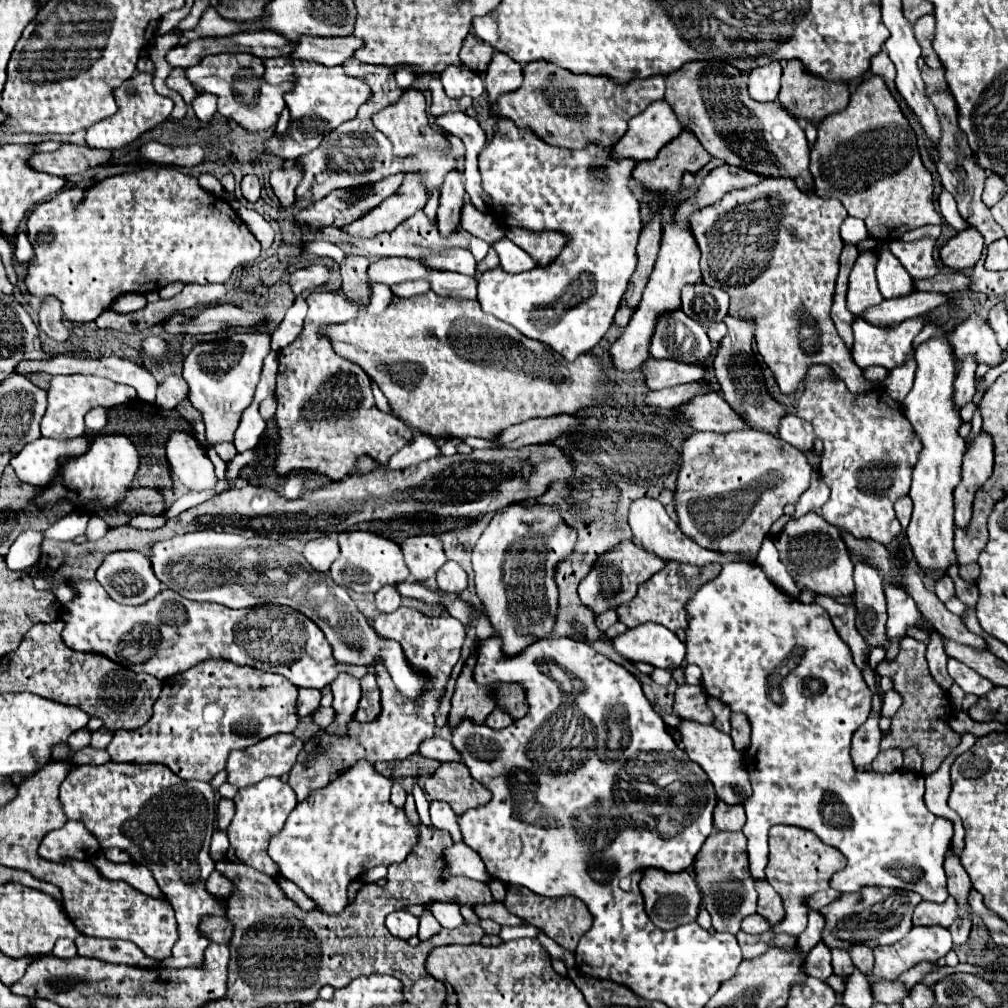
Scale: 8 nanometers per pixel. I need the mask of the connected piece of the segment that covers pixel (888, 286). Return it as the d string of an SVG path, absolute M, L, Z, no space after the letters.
M886 245L876 247L878 263L876 263L876 277L880 285L880 293L884 299L892 299L898 295L908 295L914 291L912 277L904 271L902 263L892 255Z

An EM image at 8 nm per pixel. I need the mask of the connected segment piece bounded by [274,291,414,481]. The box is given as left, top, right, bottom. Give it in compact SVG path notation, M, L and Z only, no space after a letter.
M328 291L310 293L306 303L308 315L302 333L278 353L278 409L274 421L280 439L276 443L274 469L282 477L292 471L308 471L324 475L330 481L342 481L358 475L358 459L362 455L372 457L378 465L386 465L388 459L410 443L414 435L402 421L376 407L368 375L354 363L340 359L332 351L328 339L320 339L318 335L320 325L354 319L360 313L360 307L348 303L344 295Z

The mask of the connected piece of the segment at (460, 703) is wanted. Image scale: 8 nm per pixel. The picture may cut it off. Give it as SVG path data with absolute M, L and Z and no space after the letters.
M472 655L466 661L466 665L464 665L464 669L456 681L456 691L452 697L452 709L448 715L448 727L450 729L454 729L462 719L470 719L472 723L480 725L480 723L484 723L488 713L494 709L492 689L478 685L472 677L474 663L476 663L476 657Z

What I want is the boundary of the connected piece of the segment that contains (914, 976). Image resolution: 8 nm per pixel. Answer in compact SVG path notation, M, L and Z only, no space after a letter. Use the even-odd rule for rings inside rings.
M924 963L924 967L916 967L916 971L908 971L908 975L900 977L900 981L904 981L908 987L912 987L912 985L916 985L918 981L922 981L922 977L924 977L926 973L930 973L930 969L934 969L934 967L938 967L938 965L936 965L936 963Z

